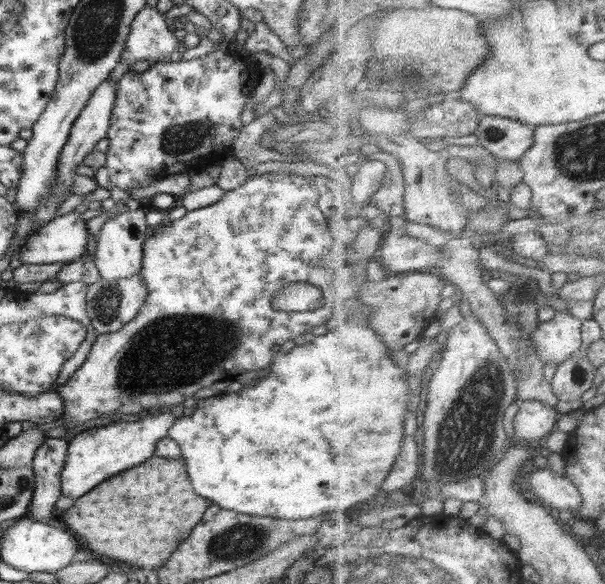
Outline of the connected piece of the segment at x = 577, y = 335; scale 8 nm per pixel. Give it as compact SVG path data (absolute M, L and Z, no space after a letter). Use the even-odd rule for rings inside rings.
M558 311L552 320L542 322L532 339L544 363L556 363L559 369L562 363L576 355L584 344L582 326L584 320L569 312Z

